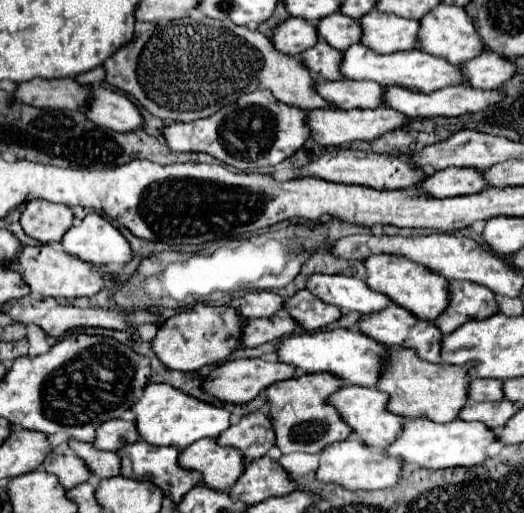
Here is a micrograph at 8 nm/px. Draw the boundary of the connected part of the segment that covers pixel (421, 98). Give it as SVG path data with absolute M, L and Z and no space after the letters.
M390 86L384 90L382 100L384 100L384 106L398 110L408 120L416 120L416 118L438 118L438 116L450 118L450 116L462 116L466 112L486 110L488 106L498 104L502 100L502 94L498 90L476 90L470 86L450 86L450 88L442 88L438 92L422 94L422 92L410 92L408 88Z

